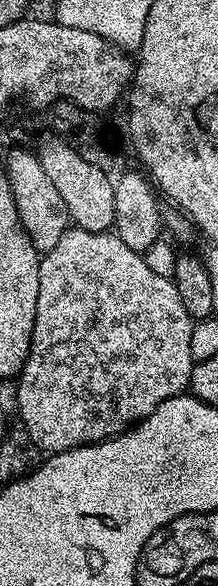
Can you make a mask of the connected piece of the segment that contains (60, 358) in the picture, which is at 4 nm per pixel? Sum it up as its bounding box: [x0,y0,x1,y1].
[16,227,194,454]

